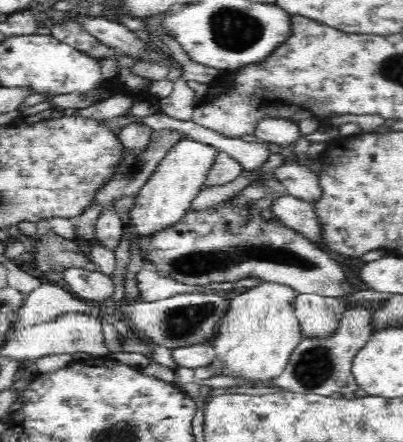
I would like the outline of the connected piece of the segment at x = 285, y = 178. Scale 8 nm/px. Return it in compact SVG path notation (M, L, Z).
M298 161L279 166L273 174L274 178L288 190L291 197L298 197L314 203L322 196L320 175L313 173Z

